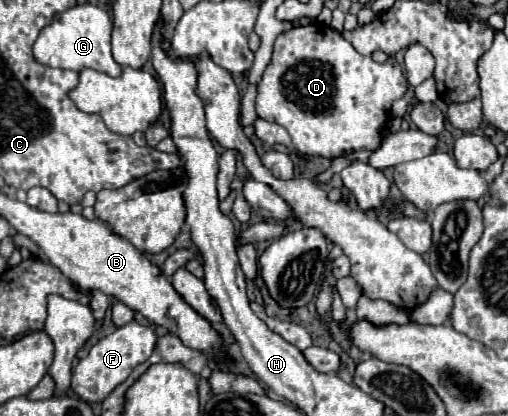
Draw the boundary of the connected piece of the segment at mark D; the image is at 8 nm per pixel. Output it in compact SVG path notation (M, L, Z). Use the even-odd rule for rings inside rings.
M316 22L290 28L276 38L272 60L258 84L256 112L258 118L284 126L290 132L292 144L298 152L308 156L338 158L344 152L376 150L380 146L384 138L380 128L390 120L390 106L394 100L404 96L406 86L408 82L404 78L402 66L394 56L390 56L384 64L378 64L370 56L358 54L356 48L340 32L322 22Z

